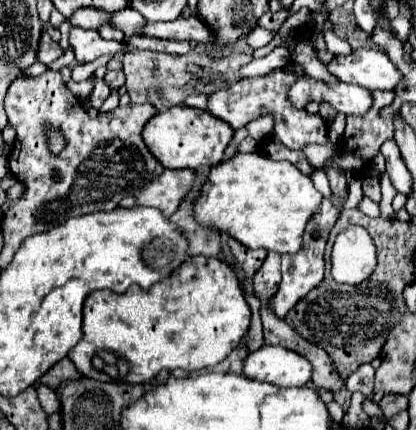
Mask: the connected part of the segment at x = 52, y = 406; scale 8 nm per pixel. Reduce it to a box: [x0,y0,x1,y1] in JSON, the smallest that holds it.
[38,386,60,414]

